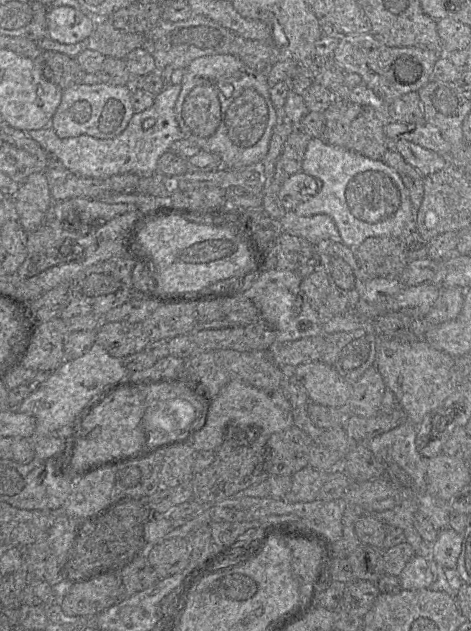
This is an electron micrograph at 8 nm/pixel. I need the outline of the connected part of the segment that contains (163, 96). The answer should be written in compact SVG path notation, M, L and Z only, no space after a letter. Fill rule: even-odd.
M180 84L166 86L154 97L150 108L134 113L126 129L112 139L97 139L88 135L61 139L52 128L52 121L44 129L29 131L27 134L47 154L55 156L76 175L94 179L106 179L121 174L153 176L157 172L161 156L170 150L173 143L185 139L175 117L175 105L180 92ZM148 118L155 119L155 124L144 130L143 122Z

